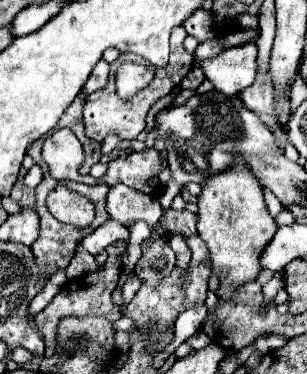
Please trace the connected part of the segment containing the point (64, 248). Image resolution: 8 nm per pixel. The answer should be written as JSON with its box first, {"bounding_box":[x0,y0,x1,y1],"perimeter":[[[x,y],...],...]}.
{"bounding_box":[27,136,95,280],"perimeter":[[[41,136],[39,140],[35,140],[35,142],[27,148],[27,154],[35,160],[35,164],[39,164],[39,166],[43,168],[43,182],[35,188],[35,194],[37,194],[37,204],[35,204],[35,208],[37,208],[37,214],[39,214],[39,218],[41,218],[41,228],[39,228],[39,238],[33,242],[31,250],[33,250],[33,254],[35,254],[35,264],[39,266],[41,276],[47,280],[57,270],[64,269],[69,265],[73,258],[73,254],[75,254],[77,244],[79,244],[89,232],[95,230],[95,224],[91,224],[89,228],[79,230],[79,228],[73,228],[73,226],[67,226],[67,224],[55,220],[53,214],[47,210],[47,206],[45,206],[45,198],[47,198],[49,190],[57,184],[57,180],[53,180],[53,178],[47,174],[47,164],[45,164],[45,160],[41,158],[41,146],[43,146],[43,140],[45,140],[45,136]]]}

